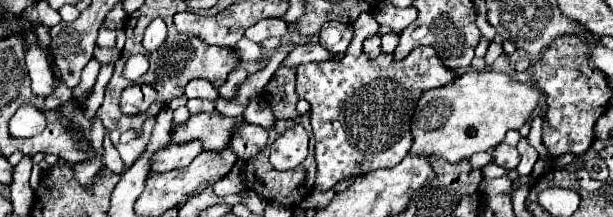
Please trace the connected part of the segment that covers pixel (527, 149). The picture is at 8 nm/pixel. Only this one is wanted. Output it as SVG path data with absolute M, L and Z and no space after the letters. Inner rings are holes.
M520 138L520 142L518 142L518 152L520 152L520 164L516 166L518 174L520 174L520 176L530 174L530 172L532 172L532 166L534 166L536 160L538 160L536 148L528 142L528 138Z

